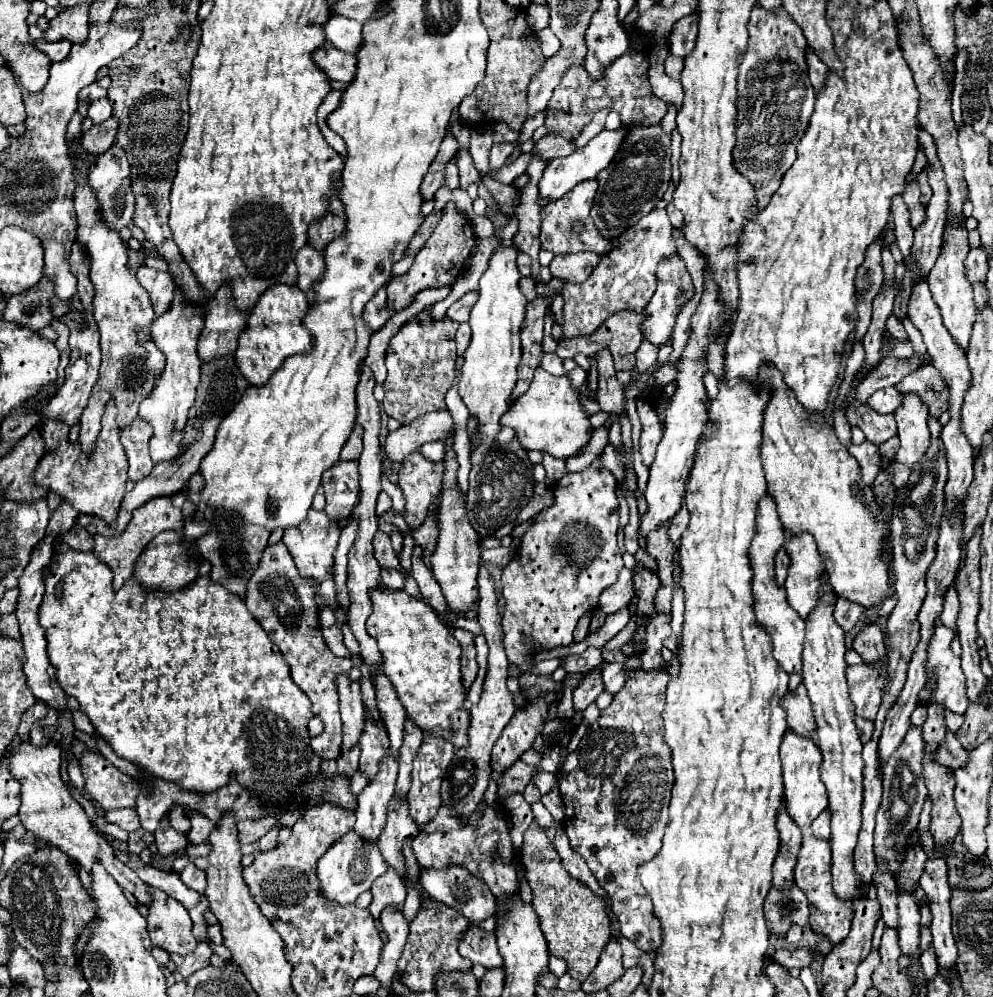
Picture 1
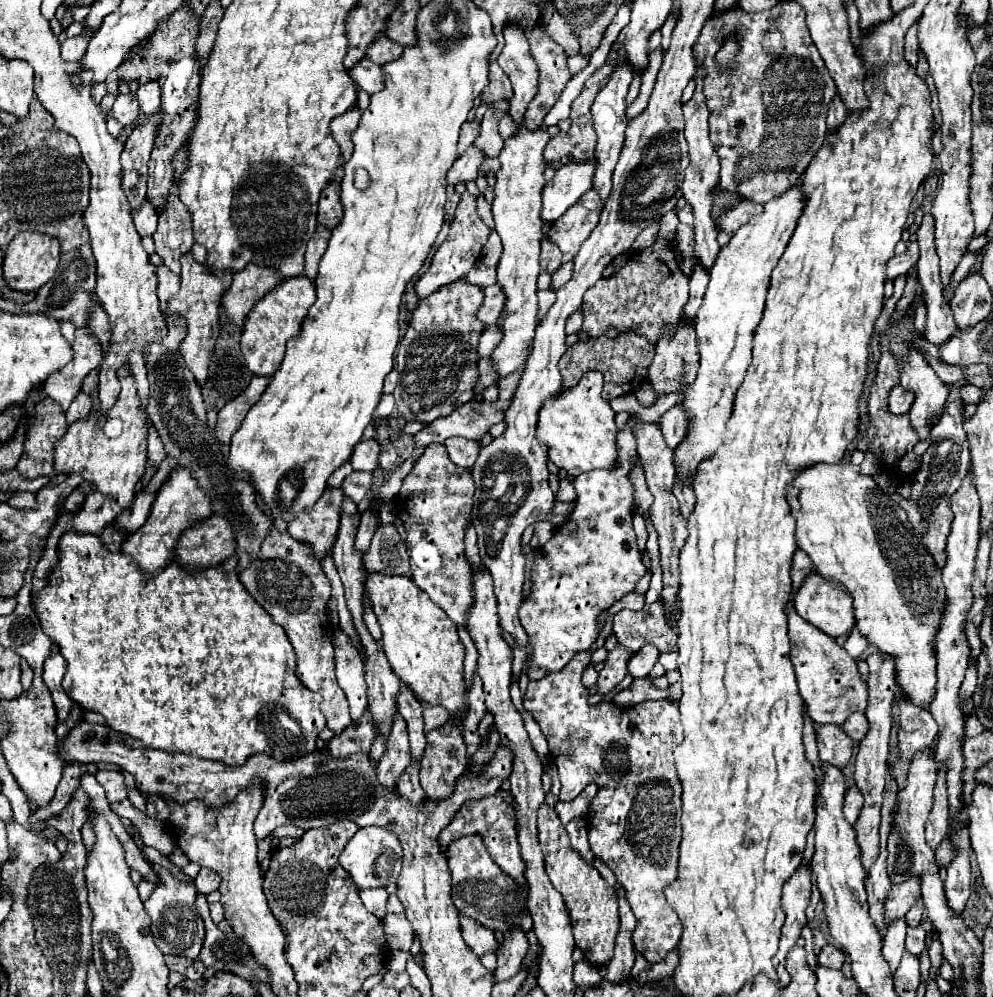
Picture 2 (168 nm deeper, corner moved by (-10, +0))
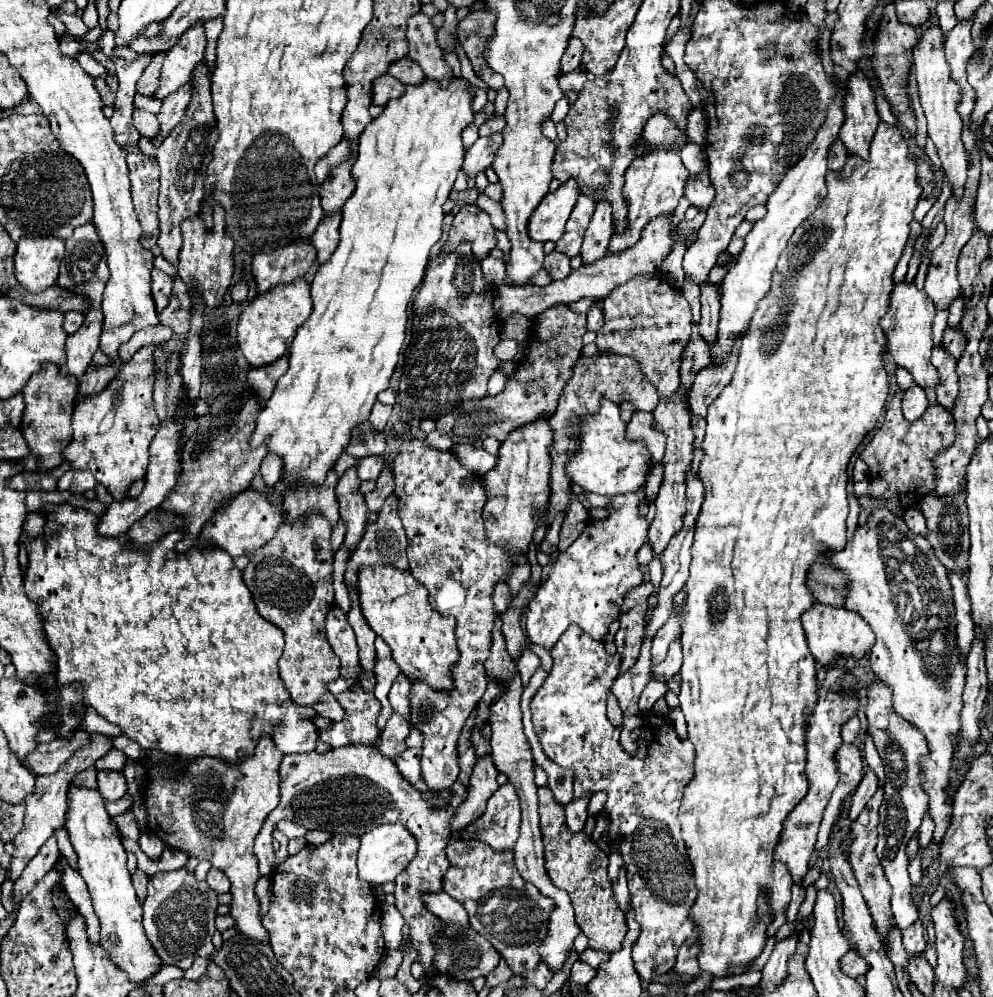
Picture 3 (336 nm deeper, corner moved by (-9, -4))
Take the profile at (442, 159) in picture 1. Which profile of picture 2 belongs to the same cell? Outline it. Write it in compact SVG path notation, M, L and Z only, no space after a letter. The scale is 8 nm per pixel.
M471 121L471 123L465 123L461 127L461 135L459 135L459 155L463 155L467 151L467 147L471 147L471 143L475 141L475 137L479 135L479 123L477 121Z

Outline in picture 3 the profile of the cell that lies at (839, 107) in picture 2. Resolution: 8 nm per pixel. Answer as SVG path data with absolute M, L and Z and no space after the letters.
M836 141L836 143L832 145L832 149L830 149L830 155L828 155L828 169L830 169L830 171L842 169L844 163L846 163L846 157L848 157L848 153L846 153L842 141Z

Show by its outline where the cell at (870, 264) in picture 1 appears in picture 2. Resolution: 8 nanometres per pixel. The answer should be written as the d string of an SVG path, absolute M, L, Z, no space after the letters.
M914 241L913 244L908 242L907 250L902 255L896 255L887 261L887 279L895 279L899 275L905 275L907 269L917 264L919 260L919 246L917 241Z

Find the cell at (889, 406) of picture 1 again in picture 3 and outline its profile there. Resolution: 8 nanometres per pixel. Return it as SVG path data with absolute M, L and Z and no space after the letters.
M912 385L902 397L902 413L904 413L904 417L908 421L916 421L916 419L920 419L924 415L926 407L928 407L928 399L926 399L924 389L918 387L918 385Z

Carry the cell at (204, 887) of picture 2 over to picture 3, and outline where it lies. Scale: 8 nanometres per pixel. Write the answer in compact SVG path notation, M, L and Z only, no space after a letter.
M210 869L208 877L206 877L208 885L216 891L216 893L228 893L230 891L230 879L220 871L220 869Z

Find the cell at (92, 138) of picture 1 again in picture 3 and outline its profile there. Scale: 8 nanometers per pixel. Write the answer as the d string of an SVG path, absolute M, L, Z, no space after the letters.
M202 23L196 27L188 29L178 45L170 49L164 57L162 65L162 77L160 77L160 87L156 91L156 99L164 99L170 93L174 93L180 85L190 81L190 73L194 71L194 65L204 59L204 49L206 49L206 35Z

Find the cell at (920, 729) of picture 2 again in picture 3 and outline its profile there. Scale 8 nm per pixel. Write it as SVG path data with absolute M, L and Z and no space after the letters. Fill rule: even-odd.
M874 677L868 685L868 705L866 705L866 719L868 719L868 735L872 737L880 759L884 763L886 773L886 793L880 805L880 823L878 823L878 845L876 855L884 867L886 879L892 885L892 911L896 917L896 927L906 929L918 919L918 907L912 901L912 883L908 877L908 863L906 845L910 837L918 833L924 815L928 813L928 797L922 789L922 767L920 757L928 755L928 741L914 729L908 721L898 717L892 709L892 693L884 681ZM896 745L898 751L886 751L886 747Z

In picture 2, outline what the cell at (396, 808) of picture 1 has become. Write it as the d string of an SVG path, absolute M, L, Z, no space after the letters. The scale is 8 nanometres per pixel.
M411 763L409 769L407 769L407 773L403 773L403 775L399 777L397 793L399 793L403 799L411 801L413 805L421 805L421 803L425 801L425 793L423 793L423 789L421 789L421 785L419 785L419 765L417 765L417 763Z

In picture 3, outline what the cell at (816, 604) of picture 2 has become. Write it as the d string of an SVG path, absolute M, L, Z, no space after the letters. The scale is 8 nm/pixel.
M816 603L810 611L802 615L802 625L808 639L808 649L814 655L816 663L830 669L838 659L862 659L870 653L870 647L874 645L874 633L870 625L854 611L848 609L832 609L828 605Z

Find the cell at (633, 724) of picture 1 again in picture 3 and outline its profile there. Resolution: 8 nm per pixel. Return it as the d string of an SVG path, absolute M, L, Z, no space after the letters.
M570 625L554 645L552 657L552 671L532 699L534 729L544 755L574 771L574 797L594 791L608 793L610 825L606 839L618 841L616 847L628 871L632 907L642 927L632 947L634 967L640 979L652 981L674 967L680 945L694 931L690 905L694 905L698 891L678 821L682 789L694 777L694 745L680 741L674 727L664 717L654 715L642 727L636 757L630 757L620 747L620 729L614 729L606 717L606 701L618 677L618 653L608 655L602 641L586 637L578 625Z

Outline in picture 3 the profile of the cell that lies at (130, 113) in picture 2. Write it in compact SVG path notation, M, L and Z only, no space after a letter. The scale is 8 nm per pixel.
M134 109L134 127L138 129L138 133L142 137L148 137L148 139L154 139L160 129L156 115L152 115L144 109Z

